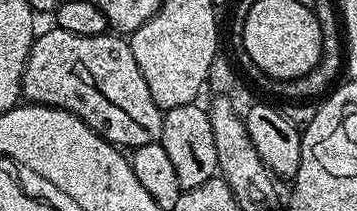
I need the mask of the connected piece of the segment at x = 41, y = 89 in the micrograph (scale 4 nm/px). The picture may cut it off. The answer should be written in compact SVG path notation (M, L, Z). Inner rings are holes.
M51 27L47 33L39 32L34 38L34 45L30 48L22 72L22 97L36 105L51 105L75 113L105 141L133 151L141 145L147 145L161 138L164 111L152 99L152 91L148 91L148 83L144 83L144 75L140 75L140 67L136 67L136 58L132 56L129 40L122 35L110 36L109 32L95 37L72 35L72 31L64 31L57 27Z

